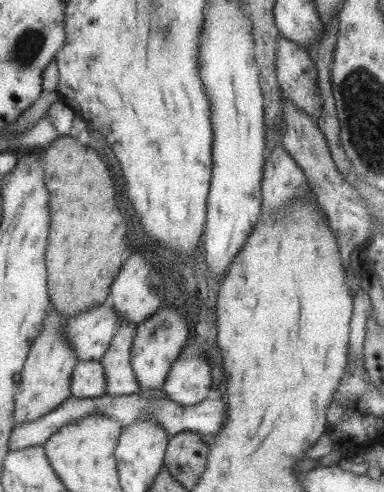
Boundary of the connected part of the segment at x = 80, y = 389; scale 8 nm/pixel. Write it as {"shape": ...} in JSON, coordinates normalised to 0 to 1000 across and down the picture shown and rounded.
{"shape":[[[206,732],[185,760],[182,797],[198,809],[250,809],[273,801],[276,762],[266,738],[253,732]]]}

